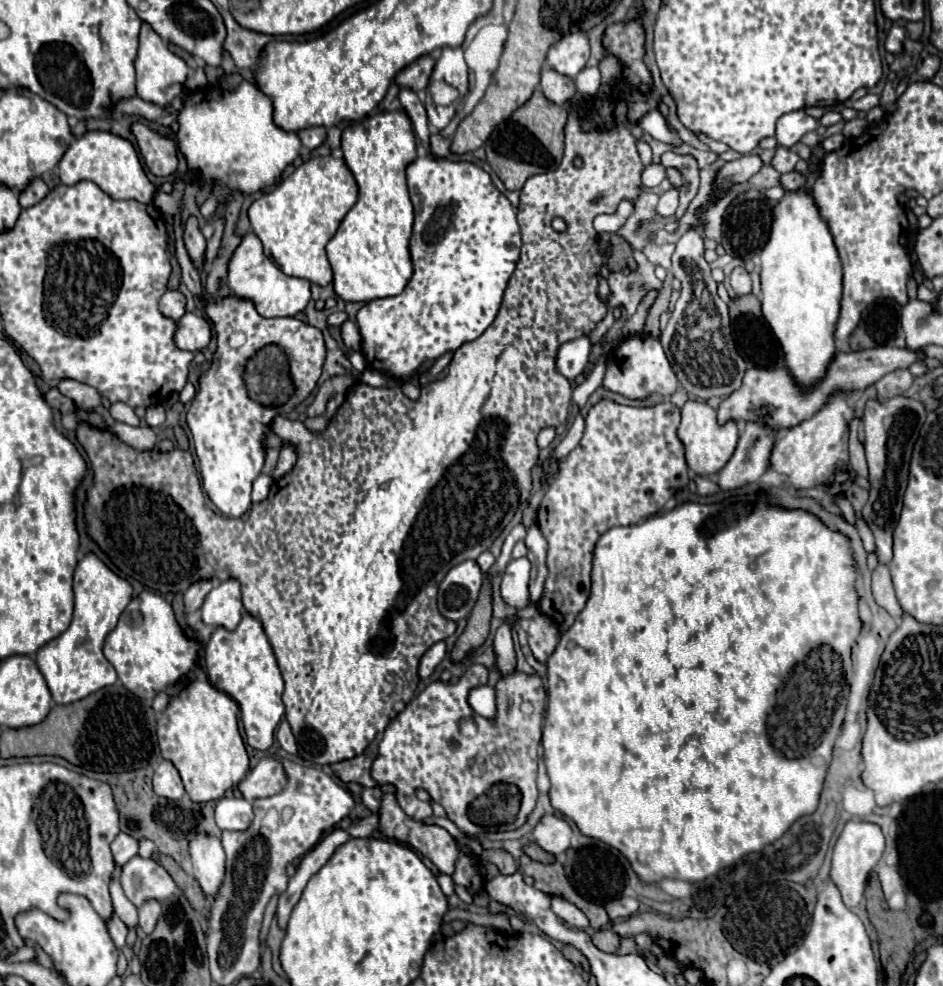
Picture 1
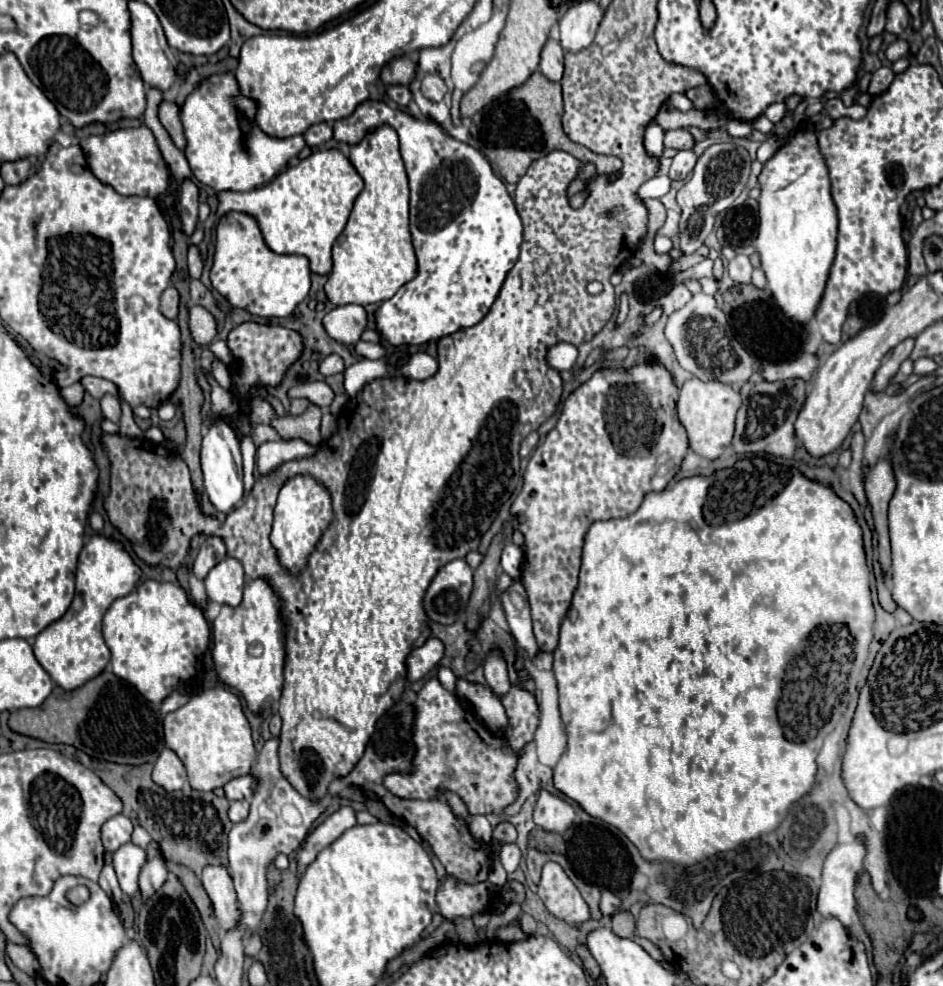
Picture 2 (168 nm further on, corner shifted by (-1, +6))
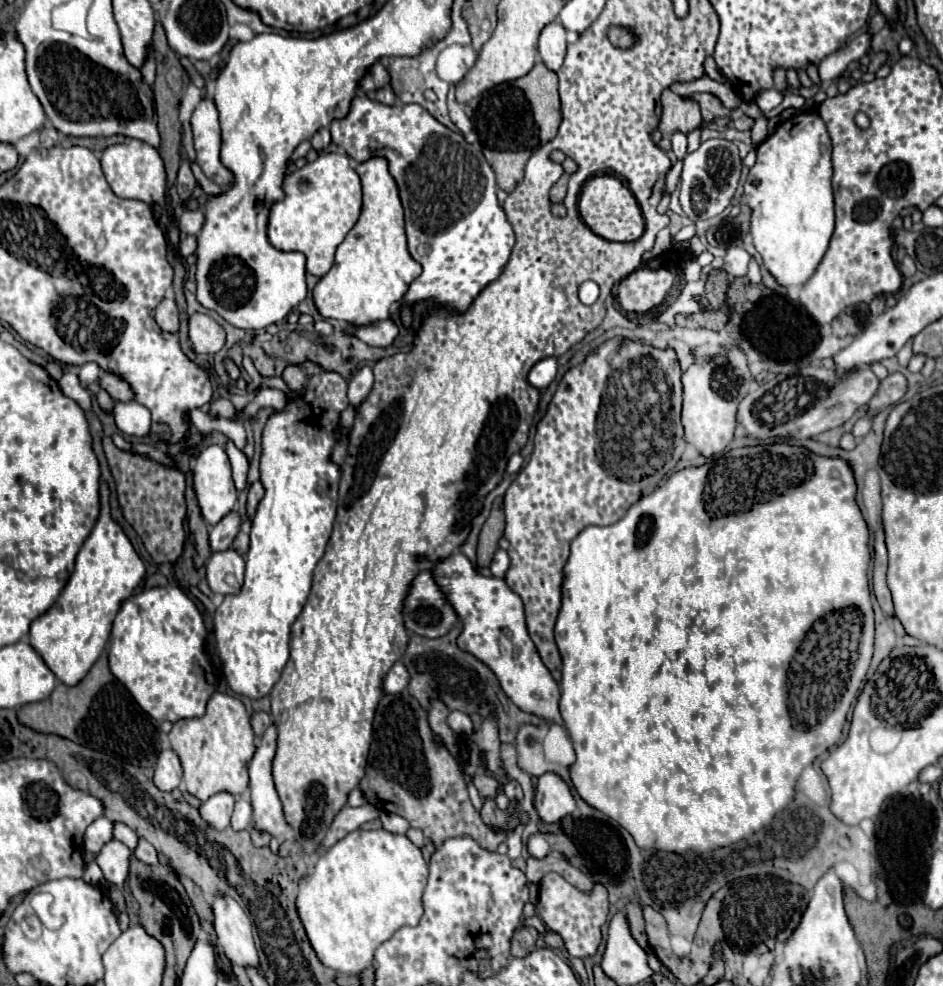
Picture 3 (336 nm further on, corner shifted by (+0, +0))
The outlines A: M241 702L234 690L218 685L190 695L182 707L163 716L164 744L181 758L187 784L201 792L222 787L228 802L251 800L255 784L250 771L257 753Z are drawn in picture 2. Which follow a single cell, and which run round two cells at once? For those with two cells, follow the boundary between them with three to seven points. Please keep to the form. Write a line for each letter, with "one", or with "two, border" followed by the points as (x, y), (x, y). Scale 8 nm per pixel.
A: two, border (249, 774), (235, 776), (222, 787)

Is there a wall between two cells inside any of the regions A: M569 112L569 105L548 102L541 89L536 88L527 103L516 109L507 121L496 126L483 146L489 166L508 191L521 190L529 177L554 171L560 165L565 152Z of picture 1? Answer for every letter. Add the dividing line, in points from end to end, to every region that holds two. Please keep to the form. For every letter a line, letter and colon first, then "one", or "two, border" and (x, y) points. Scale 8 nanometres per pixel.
A: one

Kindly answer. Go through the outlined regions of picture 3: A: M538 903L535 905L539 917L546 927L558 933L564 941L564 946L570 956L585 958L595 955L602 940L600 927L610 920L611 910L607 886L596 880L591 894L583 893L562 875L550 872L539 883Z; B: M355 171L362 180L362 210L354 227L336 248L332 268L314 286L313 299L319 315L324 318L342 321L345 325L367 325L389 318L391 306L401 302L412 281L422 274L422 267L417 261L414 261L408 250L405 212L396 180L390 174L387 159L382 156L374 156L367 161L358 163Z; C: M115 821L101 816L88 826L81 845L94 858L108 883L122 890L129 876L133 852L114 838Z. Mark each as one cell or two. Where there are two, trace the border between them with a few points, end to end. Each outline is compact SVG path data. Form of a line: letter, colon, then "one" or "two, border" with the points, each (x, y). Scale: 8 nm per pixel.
A: one
B: one
C: two, border (114, 838), (109, 840), (93, 857)

